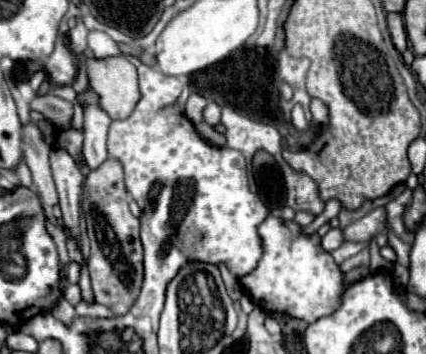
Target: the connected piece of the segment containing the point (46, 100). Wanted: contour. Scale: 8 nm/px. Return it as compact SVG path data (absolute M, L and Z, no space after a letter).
M46 93L46 95L34 95L34 99L30 101L30 107L34 111L40 111L44 117L48 117L54 125L58 127L70 127L72 121L72 103Z

